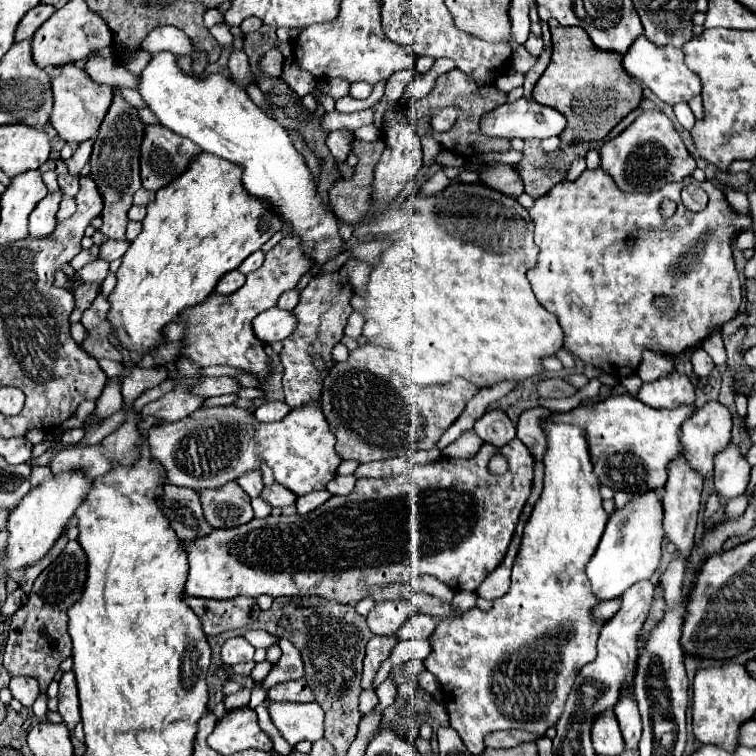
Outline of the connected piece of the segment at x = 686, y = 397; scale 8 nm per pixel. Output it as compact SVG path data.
M676 369L670 371L668 375L650 381L650 383L642 383L640 391L636 393L636 397L656 409L672 409L678 405L686 405L686 403L694 403L696 393L694 393L694 383L688 375L678 373Z

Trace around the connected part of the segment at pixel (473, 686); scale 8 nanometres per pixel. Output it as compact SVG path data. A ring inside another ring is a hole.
M546 421L542 425L544 429L544 437L546 437L546 453L544 453L544 467L546 467L546 473L544 473L544 491L538 499L538 503L534 505L534 511L530 515L530 519L524 527L524 539L522 539L522 545L520 545L520 551L518 551L518 557L514 561L514 567L512 567L512 585L508 589L506 595L502 595L500 599L494 601L492 609L490 611L480 611L478 607L470 609L464 613L462 619L454 619L454 621L446 621L446 623L440 623L432 637L430 637L430 643L432 643L432 653L424 659L424 665L426 669L436 675L436 679L440 681L442 685L442 691L446 693L446 709L450 713L450 725L458 731L458 735L462 737L464 745L474 753L474 755L480 755L486 745L484 745L484 739L486 735L494 733L494 731L504 731L504 729L526 729L526 731L534 731L534 735L544 735L548 727L554 727L554 723L558 721L558 715L562 715L564 711L564 703L566 703L566 697L570 693L570 687L574 685L574 679L580 671L580 667L584 667L586 663L594 661L596 659L596 641L598 641L598 631L602 629L600 623L596 623L592 619L592 607L598 605L598 599L594 599L594 595L590 595L590 587L588 587L588 579L586 579L586 573L584 573L584 567L586 563L590 561L590 557L594 555L598 543L600 543L600 537L604 533L604 527L606 527L606 521L608 521L608 515L606 511L602 509L602 497L600 497L600 481L598 477L594 475L594 467L592 467L592 461L590 461L590 449L588 449L588 437L584 433L582 427L576 427L576 425L564 425L564 423L554 423L554 421Z

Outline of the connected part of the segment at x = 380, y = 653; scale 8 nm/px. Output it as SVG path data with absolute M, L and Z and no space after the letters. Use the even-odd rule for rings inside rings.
M372 635L372 639L366 645L366 657L364 657L364 673L362 673L362 687L372 689L372 681L376 671L380 669L380 663L390 657L390 651L400 639L396 635Z

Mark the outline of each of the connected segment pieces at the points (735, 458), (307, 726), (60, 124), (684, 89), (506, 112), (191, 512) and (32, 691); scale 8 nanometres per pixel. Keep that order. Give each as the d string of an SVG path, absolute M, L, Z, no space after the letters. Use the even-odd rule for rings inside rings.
M730 443L726 451L714 457L714 487L724 501L740 497L746 493L750 483L750 465L736 445Z
M270 703L270 719L280 735L294 747L298 741L318 741L324 735L324 711L312 703Z
M76 63L62 65L60 73L52 77L52 95L54 95L54 107L50 113L50 125L70 145L78 145L94 137L112 103L112 87L92 81L90 75Z
M640 35L632 45L630 51L624 55L622 61L626 73L640 83L644 83L652 93L658 95L660 101L668 105L676 105L680 101L690 101L694 95L700 93L700 79L694 71L690 71L684 63L684 53L682 49L676 49L672 45L658 47L652 41L646 39L646 35Z
M518 99L504 103L486 113L480 121L480 133L486 137L504 139L544 139L560 135L566 127L566 119L552 107L542 107L532 99Z
M166 483L162 493L156 497L156 505L182 539L196 539L198 535L206 535L206 531L210 531L194 489Z
M12 677L10 691L12 691L12 697L18 699L24 707L32 707L32 703L40 693L38 681L34 681L32 677Z

